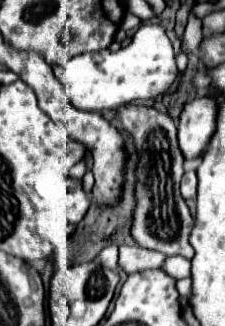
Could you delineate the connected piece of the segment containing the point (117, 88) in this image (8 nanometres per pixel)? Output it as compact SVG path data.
M144 21L138 27L130 45L118 51L104 49L96 53L76 55L60 69L62 77L58 79L64 85L68 97L90 97L88 109L78 107L82 111L106 111L130 103L134 99L154 99L158 95L164 95L178 75L172 43L166 37L164 27L160 23L150 21Z

